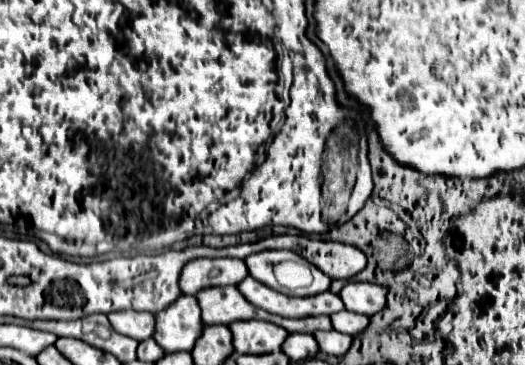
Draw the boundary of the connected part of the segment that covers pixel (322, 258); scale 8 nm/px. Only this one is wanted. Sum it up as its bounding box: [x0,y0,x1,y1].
[300,241,366,279]

